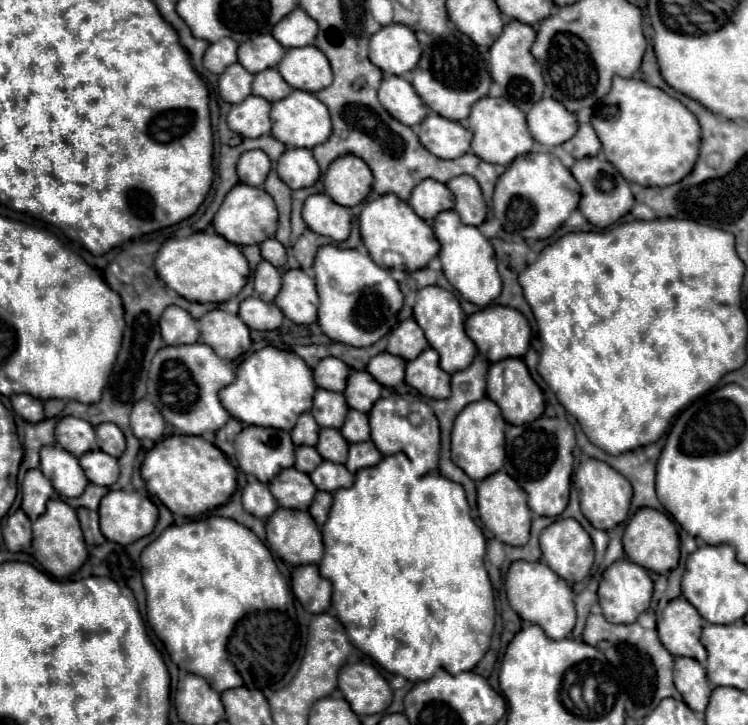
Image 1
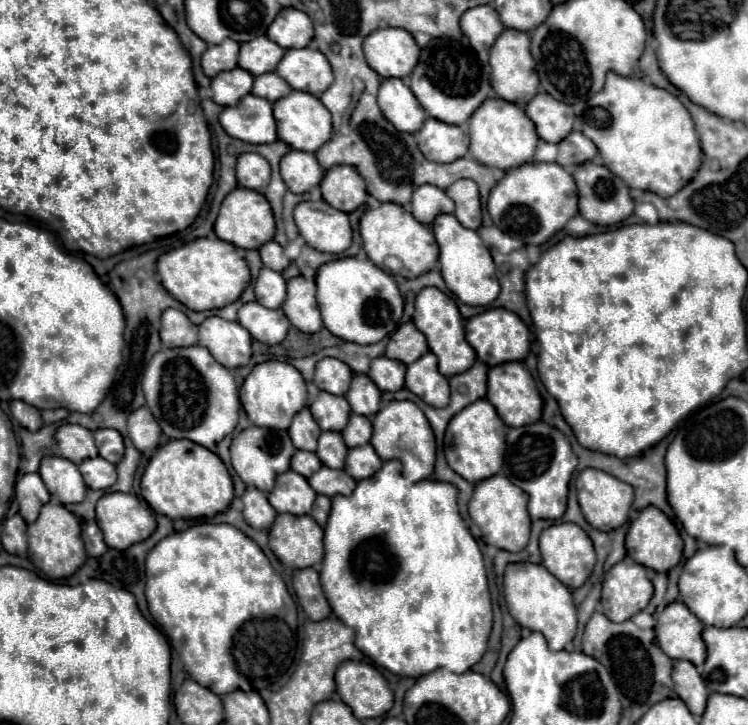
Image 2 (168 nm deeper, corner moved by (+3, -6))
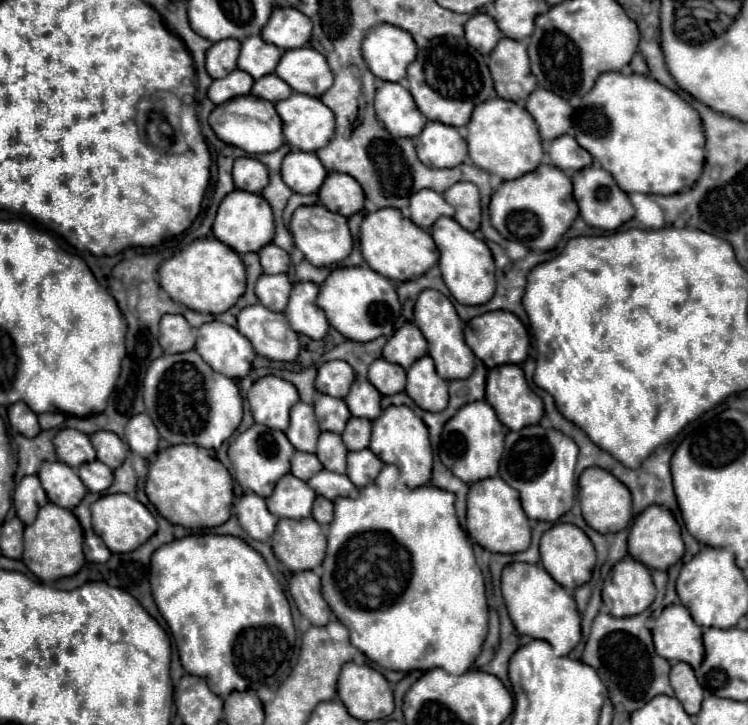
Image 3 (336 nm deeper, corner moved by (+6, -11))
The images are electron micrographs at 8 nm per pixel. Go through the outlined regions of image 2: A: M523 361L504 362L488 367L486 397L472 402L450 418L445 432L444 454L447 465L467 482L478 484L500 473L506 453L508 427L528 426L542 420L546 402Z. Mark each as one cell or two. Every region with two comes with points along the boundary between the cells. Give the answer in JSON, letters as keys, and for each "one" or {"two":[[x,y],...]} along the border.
{"A":{"two":[[486,397],[499,417],[508,426]]}}

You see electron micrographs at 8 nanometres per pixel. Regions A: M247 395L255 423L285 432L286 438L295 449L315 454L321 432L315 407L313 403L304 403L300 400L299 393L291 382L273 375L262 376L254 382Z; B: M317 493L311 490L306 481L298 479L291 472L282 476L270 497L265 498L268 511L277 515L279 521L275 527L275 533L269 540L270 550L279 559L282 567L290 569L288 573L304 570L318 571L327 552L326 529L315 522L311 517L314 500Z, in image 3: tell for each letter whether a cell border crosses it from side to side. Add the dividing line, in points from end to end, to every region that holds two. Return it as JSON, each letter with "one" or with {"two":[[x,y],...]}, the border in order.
{"A":{"two":[[301,400],[298,400],[289,411],[289,423],[285,428],[285,432]]},"B":{"two":[[310,516],[297,519],[279,518]]}}

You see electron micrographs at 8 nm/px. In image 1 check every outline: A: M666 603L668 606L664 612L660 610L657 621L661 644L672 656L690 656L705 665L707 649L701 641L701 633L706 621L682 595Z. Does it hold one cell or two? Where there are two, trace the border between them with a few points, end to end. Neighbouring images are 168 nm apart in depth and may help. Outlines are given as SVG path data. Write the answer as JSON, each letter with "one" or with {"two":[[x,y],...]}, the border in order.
{"A":"one"}

